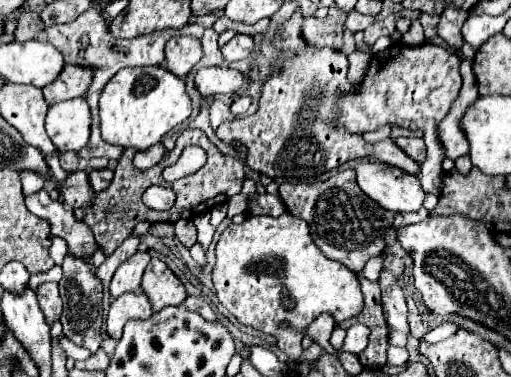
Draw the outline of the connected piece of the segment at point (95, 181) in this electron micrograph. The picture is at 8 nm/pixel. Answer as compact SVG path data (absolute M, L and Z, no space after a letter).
M103 168L103 170L91 170L89 172L89 184L95 192L101 192L105 190L113 180L113 170L109 168Z

